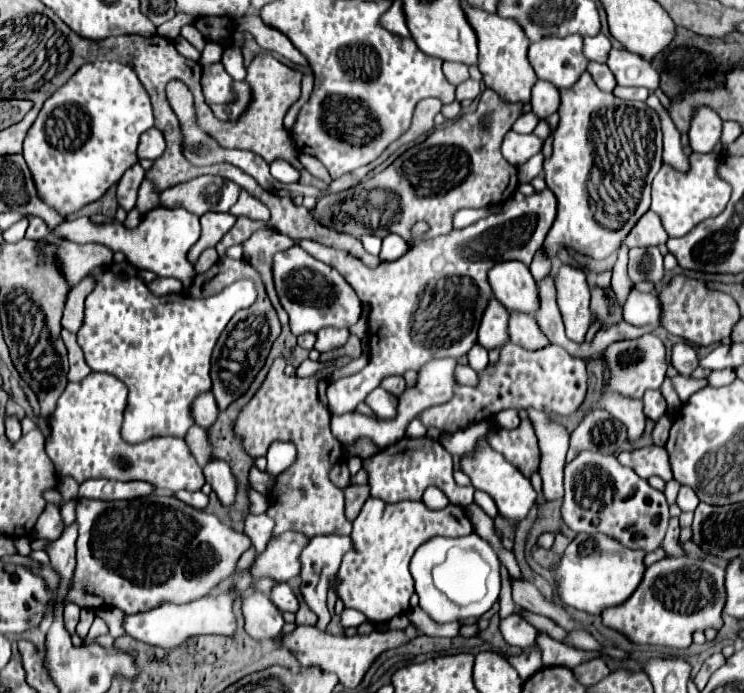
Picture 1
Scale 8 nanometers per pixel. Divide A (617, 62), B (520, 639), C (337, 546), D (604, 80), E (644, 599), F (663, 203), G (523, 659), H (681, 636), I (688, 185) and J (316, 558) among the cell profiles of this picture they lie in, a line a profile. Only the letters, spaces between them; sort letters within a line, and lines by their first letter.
A
B
C J
D
E H
F I
G

